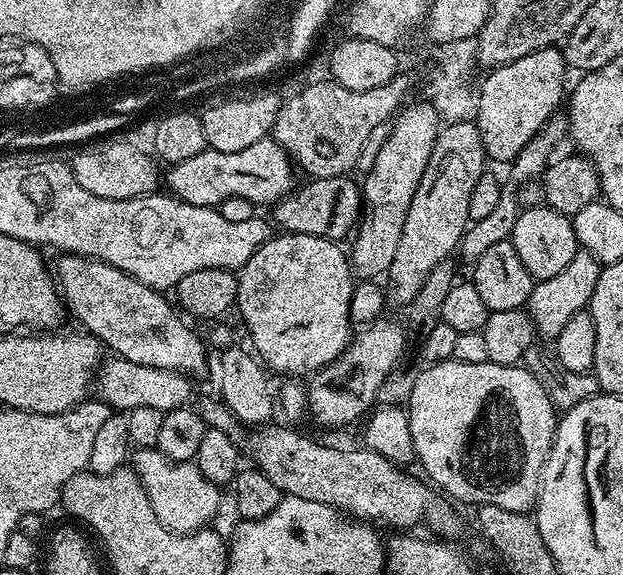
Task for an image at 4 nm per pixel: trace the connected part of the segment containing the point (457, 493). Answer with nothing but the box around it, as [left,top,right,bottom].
[408,358,559,512]

